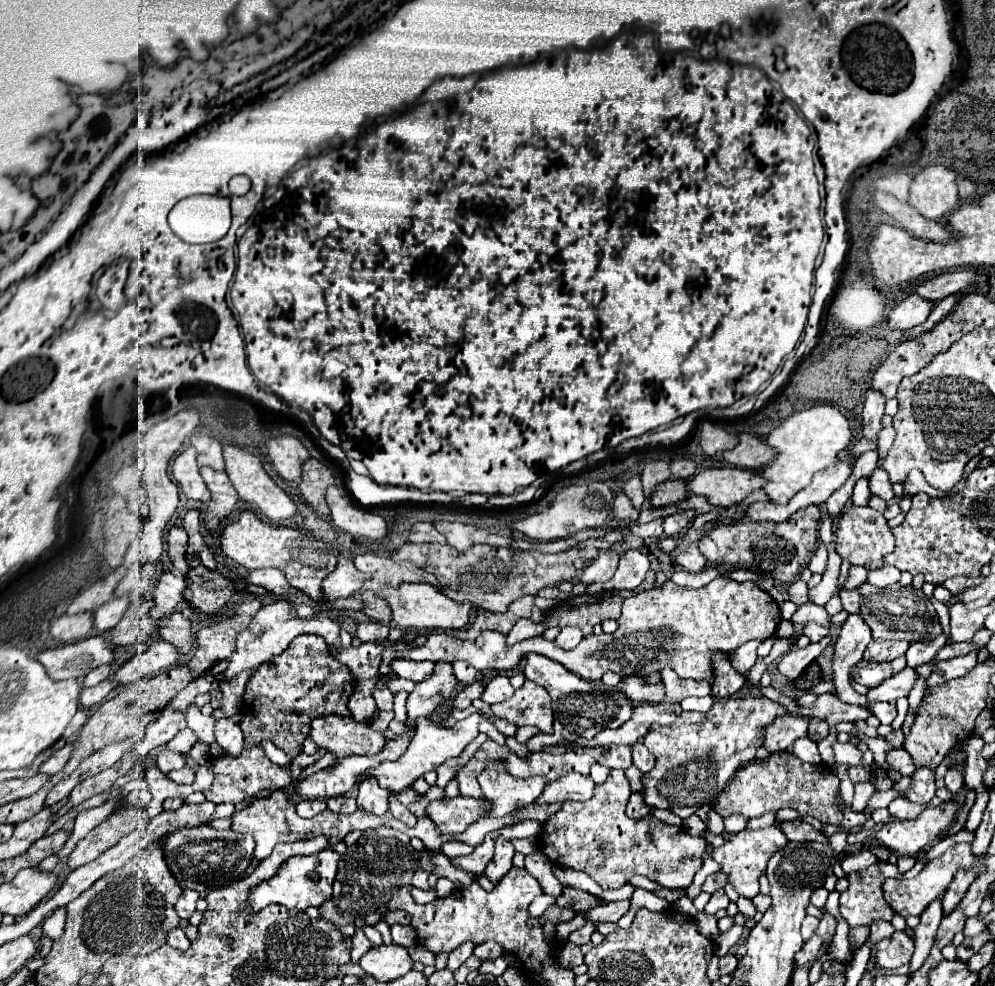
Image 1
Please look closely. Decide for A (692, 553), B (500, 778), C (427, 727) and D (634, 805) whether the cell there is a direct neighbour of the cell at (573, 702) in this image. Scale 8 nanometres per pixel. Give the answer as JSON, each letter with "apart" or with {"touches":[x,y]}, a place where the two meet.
{"A":"apart","B":"apart","C":"apart","D":"apart"}

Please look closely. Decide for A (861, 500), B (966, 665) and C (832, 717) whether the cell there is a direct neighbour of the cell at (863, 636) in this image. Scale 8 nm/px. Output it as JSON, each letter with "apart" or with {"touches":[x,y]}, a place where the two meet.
{"A":"apart","B":"apart","C":{"touches":[850,703]}}

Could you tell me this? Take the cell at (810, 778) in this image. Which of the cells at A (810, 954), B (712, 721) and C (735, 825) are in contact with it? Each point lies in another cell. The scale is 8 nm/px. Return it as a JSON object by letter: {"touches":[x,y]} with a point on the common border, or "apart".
{"A":"apart","B":{"touches":[731,778]},"C":{"touches":[738,814]}}

